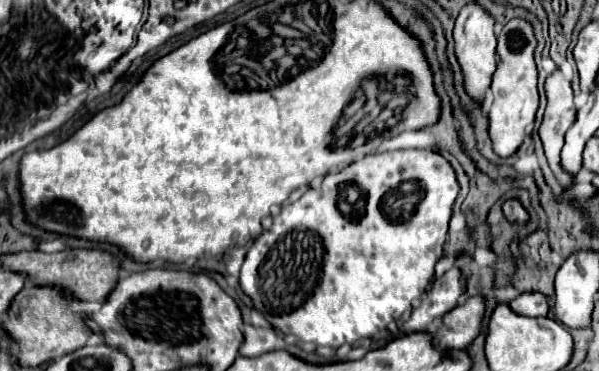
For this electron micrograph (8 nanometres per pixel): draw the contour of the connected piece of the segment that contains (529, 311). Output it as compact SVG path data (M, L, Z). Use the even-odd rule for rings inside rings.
M521 293L519 297L515 297L509 307L525 317L547 317L547 299L541 293Z

